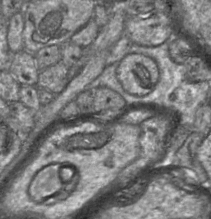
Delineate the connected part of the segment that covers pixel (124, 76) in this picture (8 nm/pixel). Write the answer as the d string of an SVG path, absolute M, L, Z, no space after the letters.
M131 53L118 63L116 76L126 92L144 96L149 94L158 82L159 69L152 58Z

